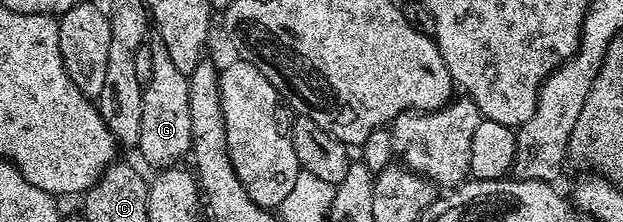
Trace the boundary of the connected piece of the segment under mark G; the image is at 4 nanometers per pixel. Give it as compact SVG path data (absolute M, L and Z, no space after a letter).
M160 40L148 43L151 48L151 80L141 91L143 96L143 124L139 128L136 149L141 150L141 158L149 166L173 168L190 157L193 149L191 140L191 96L189 95L189 75L179 72L171 61L167 48Z

